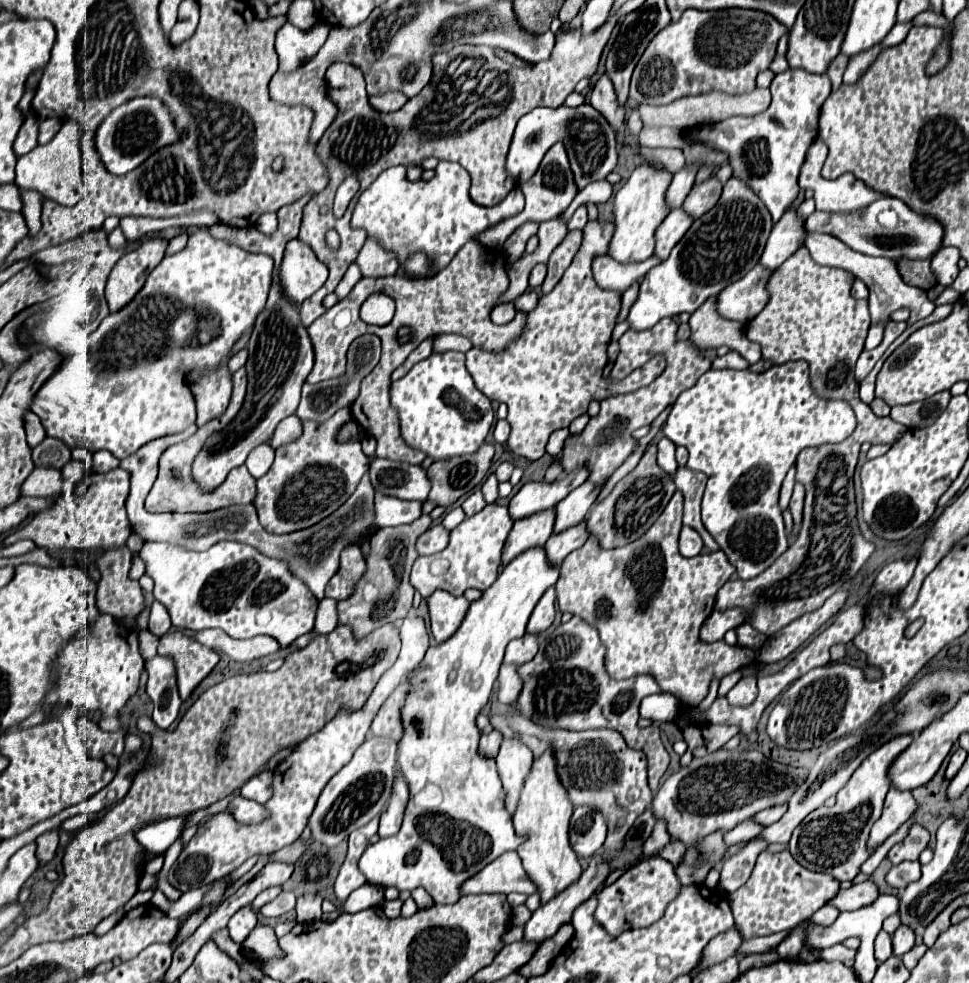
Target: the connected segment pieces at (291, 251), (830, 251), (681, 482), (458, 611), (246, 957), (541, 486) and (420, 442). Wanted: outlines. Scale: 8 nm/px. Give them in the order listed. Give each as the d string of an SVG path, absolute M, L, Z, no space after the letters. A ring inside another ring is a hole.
M298 239L288 241L284 259L280 263L280 289L282 295L300 307L304 299L316 293L328 277L328 267L314 255L314 251Z
M808 233L806 235L806 241L804 245L808 247L812 259L820 265L828 265L828 267L838 267L838 269L844 269L844 271L850 271L852 275L856 275L860 281L866 283L868 291L870 291L870 299L868 299L868 307L870 315L872 315L872 323L884 323L884 339L882 343L872 349L872 351L862 351L858 363L856 363L856 379L862 381L862 375L868 375L872 371L872 367L876 365L876 361L884 355L884 351L888 349L888 345L908 327L912 325L914 321L918 319L924 319L932 313L932 309L936 307L924 289L918 289L918 287L912 287L908 283L902 281L902 275L898 273L898 265L892 261L892 259L880 259L880 257L870 257L870 255L864 255L864 253L858 253L858 251L852 251L848 245L844 245L840 239L834 239L832 235L826 235L826 233ZM896 309L908 309L910 311L910 319L904 321L904 323L896 323L890 319L890 315L896 311Z
M676 447L676 461L680 467L676 471L674 483L684 495L684 525L690 525L692 529L696 529L700 533L700 537L704 539L704 545L710 551L718 551L720 549L718 543L706 531L706 527L702 525L702 519L700 519L700 501L702 501L702 493L706 487L706 475L686 467L686 461L688 461L686 447Z
M436 589L432 597L426 599L430 609L430 623L432 623L432 635L440 643L456 631L456 625L460 625L460 619L464 619L464 611L468 609L468 599L454 597L444 589Z
M258 925L252 935L244 943L234 943L226 929L212 935L218 949L228 953L232 959L236 959L240 965L252 963L256 967L266 965L272 959L282 959L284 951L278 945L278 937L274 933L274 927L270 925Z
M574 471L572 475L562 475L554 483L546 483L546 481L526 483L510 499L510 517L518 521L530 515L554 509L568 493L572 493L584 481L586 481L584 471Z
M460 351L432 353L430 357L416 363L402 379L394 381L392 383L392 407L398 411L398 417L402 419L400 425L402 425L404 441L412 449L426 453L434 461L478 451L478 447L484 443L488 431L494 425L492 403L486 395L482 395L482 391L476 389L476 383L464 365L464 353Z

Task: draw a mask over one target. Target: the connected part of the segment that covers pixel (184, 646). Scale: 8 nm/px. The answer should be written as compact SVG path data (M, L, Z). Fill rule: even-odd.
M168 631L160 637L158 655L170 657L176 665L178 691L182 699L188 699L192 689L214 669L220 655L210 647L194 641L182 631Z

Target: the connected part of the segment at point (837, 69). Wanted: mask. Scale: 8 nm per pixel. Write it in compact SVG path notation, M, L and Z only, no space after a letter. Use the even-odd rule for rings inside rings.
M838 55L830 61L828 69L826 69L826 75L830 77L832 81L832 91L836 91L840 85L842 85L842 73L846 69L846 63L848 63L848 57L846 55Z

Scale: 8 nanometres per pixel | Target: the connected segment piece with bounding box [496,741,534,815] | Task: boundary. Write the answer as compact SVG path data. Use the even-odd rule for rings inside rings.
M502 741L496 755L496 765L506 791L506 809L510 811L510 815L516 813L516 803L520 799L520 791L524 787L528 771L532 769L532 763L532 751L520 741Z

